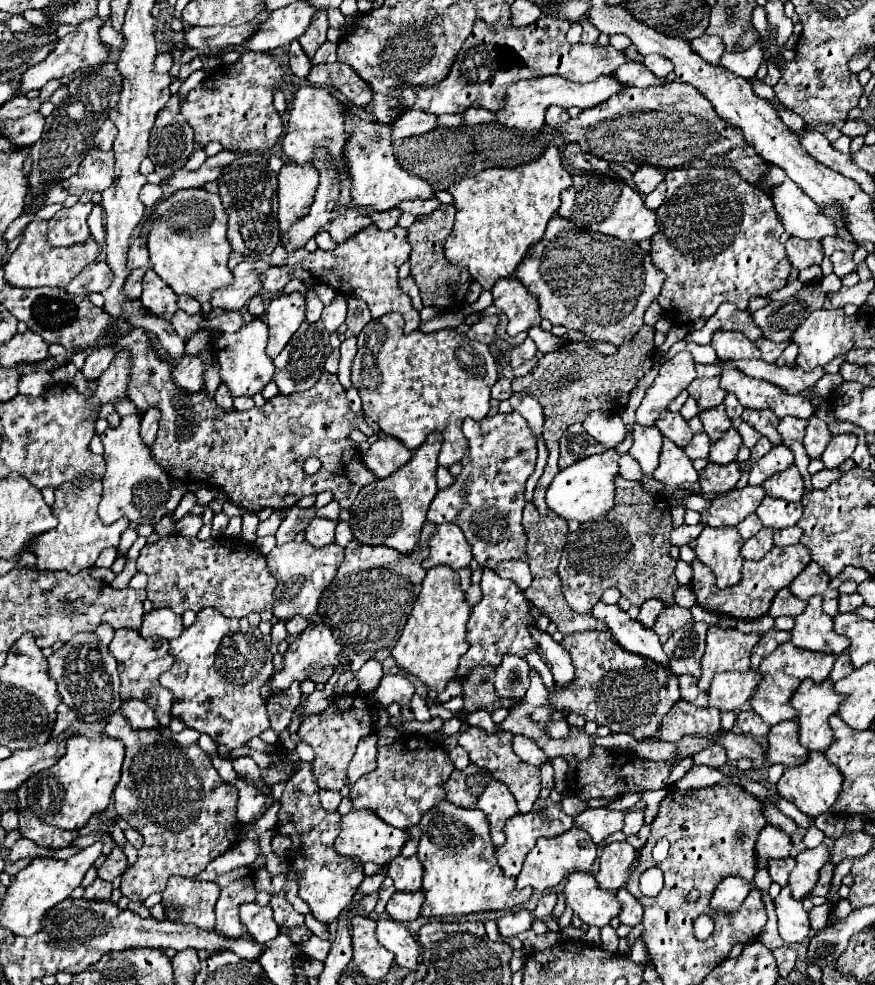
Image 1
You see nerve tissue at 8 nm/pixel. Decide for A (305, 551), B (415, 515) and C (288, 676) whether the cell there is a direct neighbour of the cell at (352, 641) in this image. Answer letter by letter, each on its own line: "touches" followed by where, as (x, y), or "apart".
A: touches (331, 581)
B: touches (393, 547)
C: touches (334, 637)

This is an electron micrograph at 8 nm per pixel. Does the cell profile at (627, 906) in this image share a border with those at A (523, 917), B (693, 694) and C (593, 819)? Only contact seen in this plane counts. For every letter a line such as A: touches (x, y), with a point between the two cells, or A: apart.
A: apart
B: apart
C: apart

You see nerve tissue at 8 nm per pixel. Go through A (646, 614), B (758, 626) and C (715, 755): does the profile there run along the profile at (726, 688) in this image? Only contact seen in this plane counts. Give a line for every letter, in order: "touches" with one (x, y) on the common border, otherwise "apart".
A: apart
B: apart
C: apart

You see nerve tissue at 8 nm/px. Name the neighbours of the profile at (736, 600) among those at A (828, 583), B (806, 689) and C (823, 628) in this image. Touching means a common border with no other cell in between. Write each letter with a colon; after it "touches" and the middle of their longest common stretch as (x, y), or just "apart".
A: touches (799, 573)
B: apart
C: apart

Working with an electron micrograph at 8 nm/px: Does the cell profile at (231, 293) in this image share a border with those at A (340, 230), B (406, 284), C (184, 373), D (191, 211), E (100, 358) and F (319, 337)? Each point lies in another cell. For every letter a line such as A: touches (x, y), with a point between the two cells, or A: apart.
A: apart
B: apart
C: apart
D: touches (223, 287)
E: apart
F: apart

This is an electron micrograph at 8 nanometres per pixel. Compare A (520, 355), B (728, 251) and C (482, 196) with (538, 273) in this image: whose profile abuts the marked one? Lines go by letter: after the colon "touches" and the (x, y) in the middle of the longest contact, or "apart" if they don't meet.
A: apart
B: touches (660, 271)
C: touches (534, 244)

